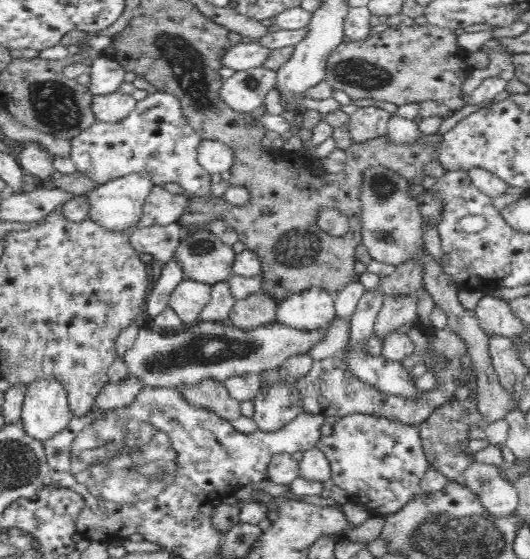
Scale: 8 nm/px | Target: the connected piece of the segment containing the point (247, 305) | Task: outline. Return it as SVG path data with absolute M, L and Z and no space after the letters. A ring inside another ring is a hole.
M261 290L250 294L244 300L236 299L233 309L230 311L228 323L245 331L267 325L269 322L277 320L277 306L278 301Z

